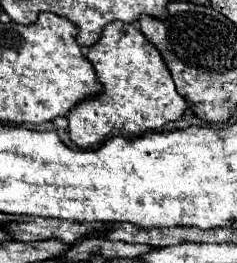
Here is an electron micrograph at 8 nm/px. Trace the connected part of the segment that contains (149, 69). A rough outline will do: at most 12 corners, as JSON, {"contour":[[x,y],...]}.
{"contour":[[132,23],[88,49],[102,89],[68,113],[80,149],[142,135],[188,107]]}

